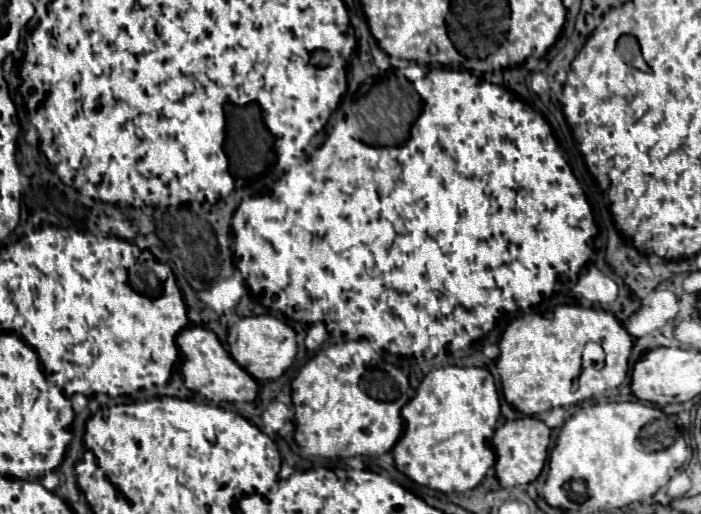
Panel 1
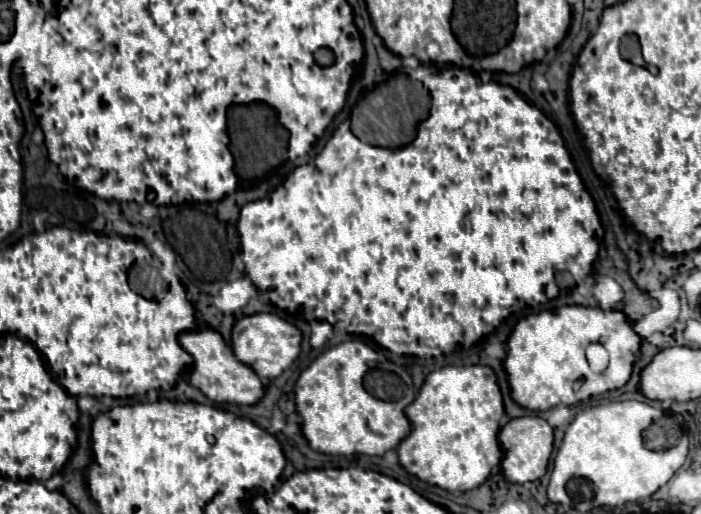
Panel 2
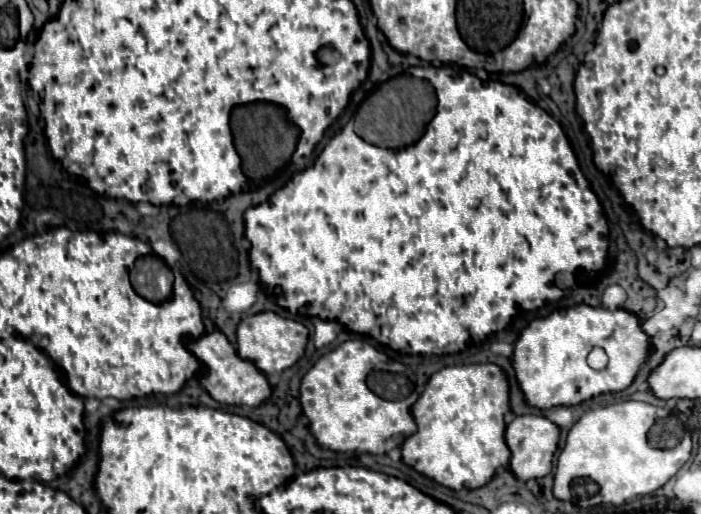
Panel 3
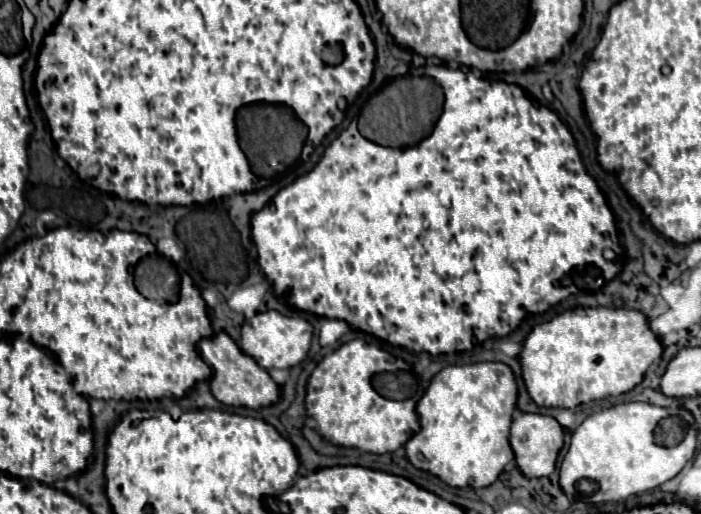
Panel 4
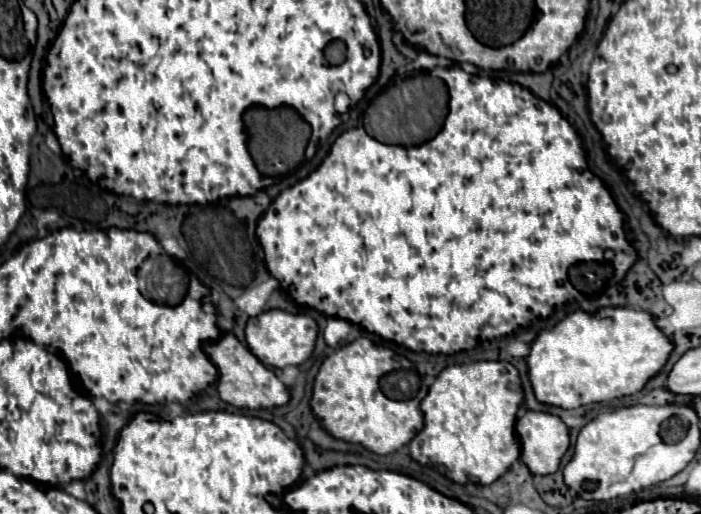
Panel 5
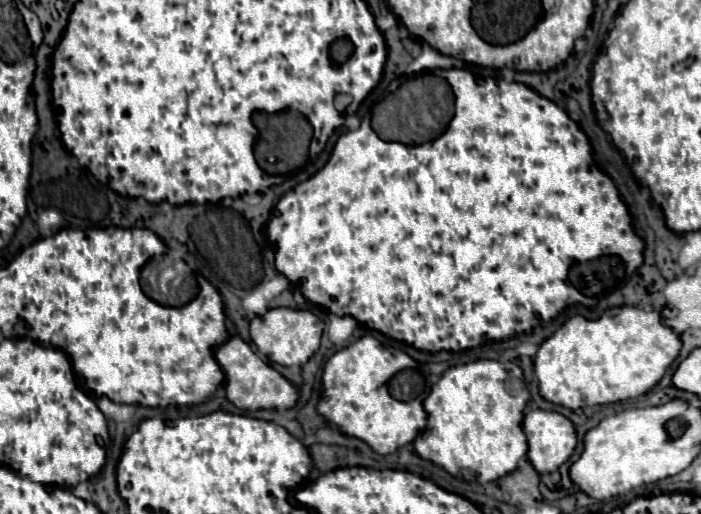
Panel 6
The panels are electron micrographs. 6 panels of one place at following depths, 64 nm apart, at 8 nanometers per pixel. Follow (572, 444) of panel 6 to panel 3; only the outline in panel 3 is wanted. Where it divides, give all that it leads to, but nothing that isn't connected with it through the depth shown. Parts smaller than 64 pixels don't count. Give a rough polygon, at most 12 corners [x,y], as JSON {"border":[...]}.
{"border":[[544,416],[506,426],[510,468],[520,480],[552,472],[560,428]]}

